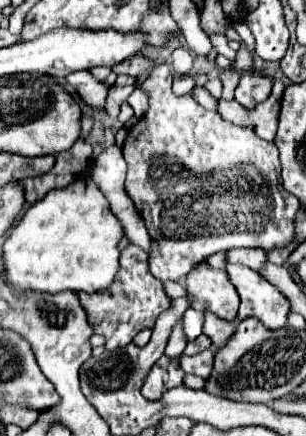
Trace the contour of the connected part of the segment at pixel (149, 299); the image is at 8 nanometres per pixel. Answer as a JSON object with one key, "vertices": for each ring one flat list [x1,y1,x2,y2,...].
{"vertices":[[128,244,122,250,120,270,114,276,112,284,102,292,78,294,82,308,88,314,90,326,96,334,102,334,106,338,106,350,116,350,130,344,142,328,152,328,156,316,170,307,171,300,165,294,162,282,148,272,148,258,144,254,146,252,142,252,142,248,136,244]]}

